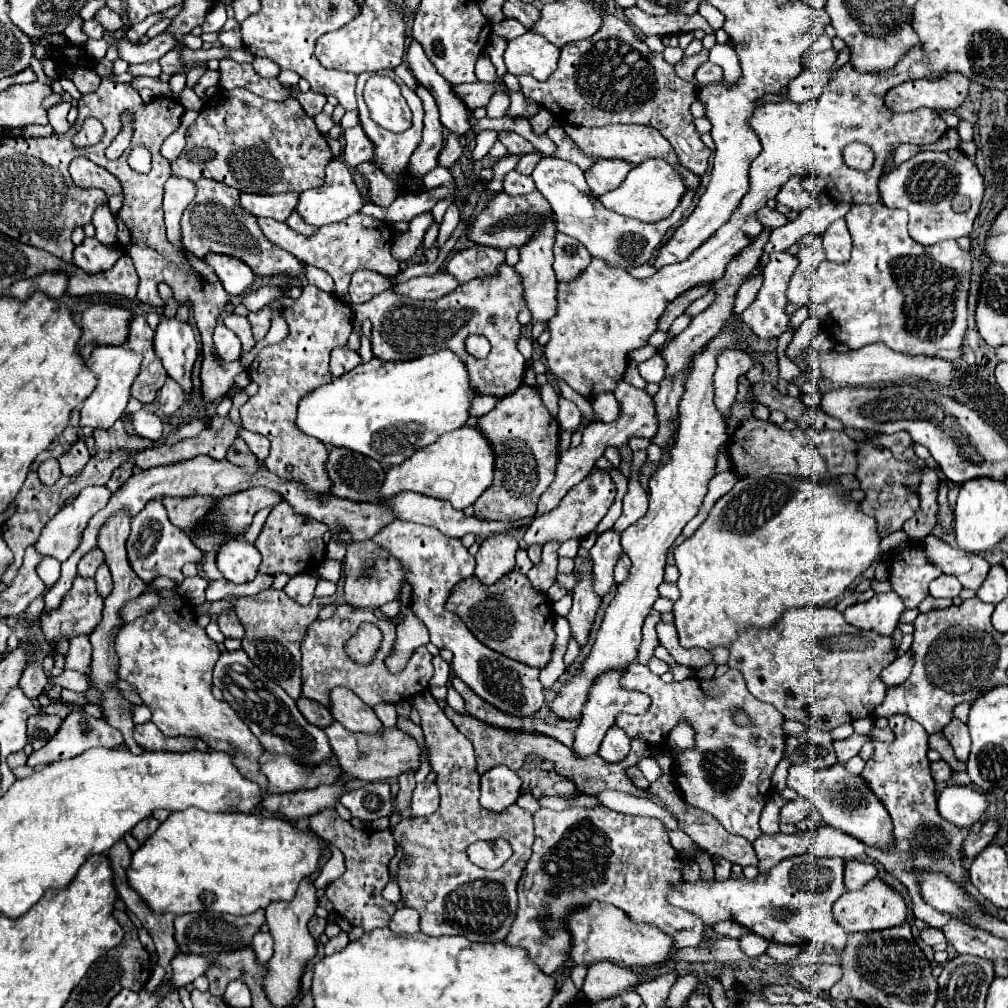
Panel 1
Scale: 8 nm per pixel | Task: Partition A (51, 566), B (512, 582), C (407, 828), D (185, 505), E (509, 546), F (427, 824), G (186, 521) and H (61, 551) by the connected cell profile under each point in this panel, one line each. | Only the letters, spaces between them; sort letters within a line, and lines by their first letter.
A
B
C F
D G
E
H

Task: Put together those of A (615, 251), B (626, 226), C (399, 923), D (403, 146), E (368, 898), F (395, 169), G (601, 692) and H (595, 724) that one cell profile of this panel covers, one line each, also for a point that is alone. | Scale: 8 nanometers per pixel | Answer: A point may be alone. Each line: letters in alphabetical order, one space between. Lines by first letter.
A B
C
D F
E
G H

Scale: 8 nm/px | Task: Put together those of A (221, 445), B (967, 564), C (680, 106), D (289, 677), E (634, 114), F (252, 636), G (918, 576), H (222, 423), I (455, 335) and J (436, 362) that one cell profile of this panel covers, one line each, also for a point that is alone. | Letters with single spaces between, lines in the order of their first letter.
A H
B
C E
D F
G
I
J

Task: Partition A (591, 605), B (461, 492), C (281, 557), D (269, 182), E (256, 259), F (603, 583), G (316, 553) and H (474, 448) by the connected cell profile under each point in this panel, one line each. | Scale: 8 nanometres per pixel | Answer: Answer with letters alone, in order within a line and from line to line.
A
B H
C G
D
E
F

